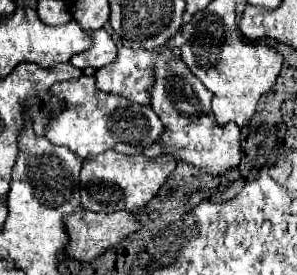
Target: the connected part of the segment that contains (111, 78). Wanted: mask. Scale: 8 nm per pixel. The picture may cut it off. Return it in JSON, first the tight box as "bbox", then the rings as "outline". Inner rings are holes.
{"bbox":[97,46,157,104],"outline":[[[118,46],[118,55],[113,64],[107,64],[97,70],[97,88],[123,96],[131,102],[149,104],[147,88],[153,84],[151,78],[151,64],[157,58],[155,50],[133,50],[131,48]]]}

